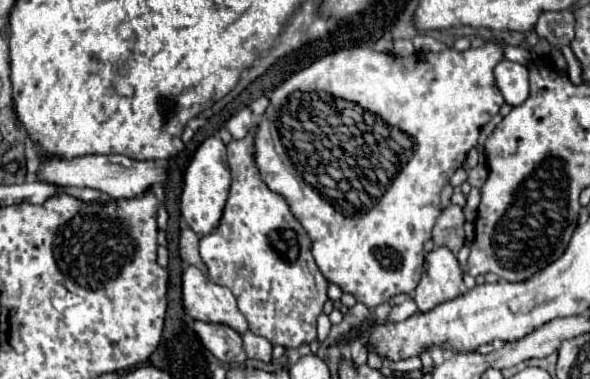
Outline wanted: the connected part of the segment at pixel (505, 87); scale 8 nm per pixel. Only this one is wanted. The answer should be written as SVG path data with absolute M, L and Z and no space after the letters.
M501 60L495 66L495 80L497 80L497 86L507 104L519 106L527 100L527 96L529 96L527 66L509 62L509 60Z

